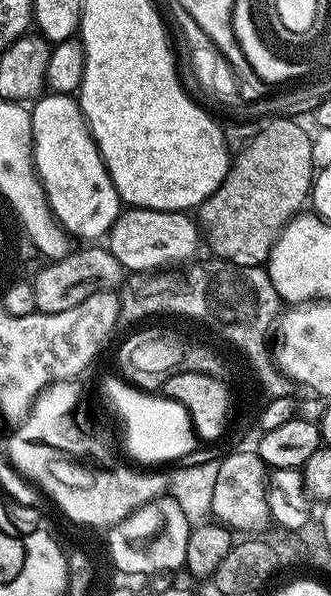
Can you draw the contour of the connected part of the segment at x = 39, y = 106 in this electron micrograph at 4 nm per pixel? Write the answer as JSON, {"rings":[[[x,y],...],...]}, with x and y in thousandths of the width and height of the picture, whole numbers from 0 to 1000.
{"rings":[[[127,158],[94,180],[94,223],[100,225],[100,282],[112,287],[112,299],[121,300],[136,319],[139,337],[148,339],[163,366],[224,403],[314,403],[338,384],[341,372],[366,359],[372,342],[335,304],[329,287],[317,282],[293,238],[269,221],[269,206],[245,188],[236,168],[221,159]]]}

